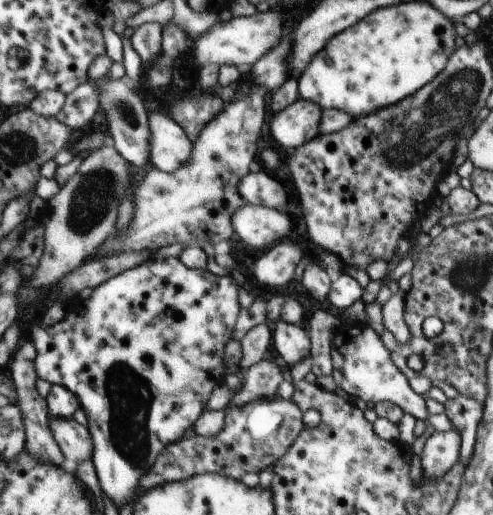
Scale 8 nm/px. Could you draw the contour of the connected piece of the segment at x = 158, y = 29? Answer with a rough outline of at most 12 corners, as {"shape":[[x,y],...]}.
{"shape":[[146,22],[131,44],[144,63],[161,54],[163,27]]}

